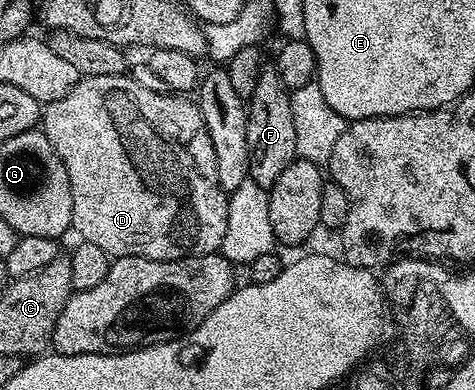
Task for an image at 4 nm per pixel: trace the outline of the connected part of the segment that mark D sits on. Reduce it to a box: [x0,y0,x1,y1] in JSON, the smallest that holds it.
[40,73,228,261]

